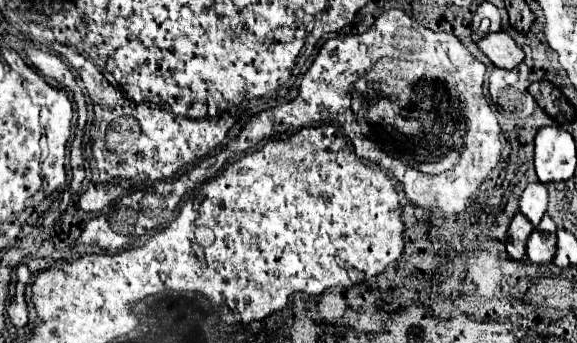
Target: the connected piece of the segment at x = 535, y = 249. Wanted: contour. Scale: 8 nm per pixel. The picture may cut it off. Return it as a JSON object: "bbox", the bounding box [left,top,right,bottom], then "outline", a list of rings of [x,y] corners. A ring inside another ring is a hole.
{"bbox":[526,214,556,264],"outline":[[[546,214],[526,242],[526,254],[532,262],[536,262],[536,264],[552,262],[554,252],[556,252],[556,234],[554,232],[556,232],[554,222]],[[544,234],[548,234],[548,236],[544,236]]]}

